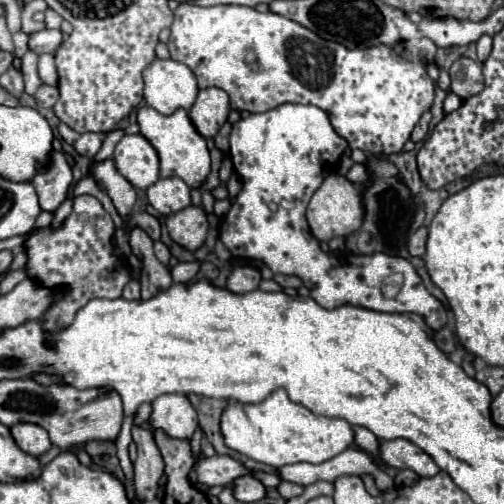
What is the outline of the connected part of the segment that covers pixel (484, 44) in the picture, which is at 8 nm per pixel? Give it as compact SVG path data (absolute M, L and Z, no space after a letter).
M484 34L476 44L478 44L478 60L484 62L486 56L490 54L490 50L492 50L492 38L488 34Z

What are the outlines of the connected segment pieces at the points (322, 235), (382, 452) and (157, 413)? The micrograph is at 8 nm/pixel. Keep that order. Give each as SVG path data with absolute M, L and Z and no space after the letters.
M330 174L322 186L314 192L308 210L306 210L306 220L310 224L310 230L314 238L328 242L334 236L346 236L356 232L362 226L362 204L360 204L360 194L354 188L354 184L340 174Z
M378 440L378 444L378 458L392 468L410 468L418 476L434 476L440 470L424 450L408 440Z
M164 394L152 402L150 426L152 430L164 430L164 434L170 438L192 440L198 428L198 416L186 396Z

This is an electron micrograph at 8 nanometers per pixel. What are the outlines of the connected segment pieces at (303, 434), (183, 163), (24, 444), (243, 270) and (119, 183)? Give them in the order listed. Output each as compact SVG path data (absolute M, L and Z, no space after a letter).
M282 388L258 404L228 402L220 414L220 432L228 448L274 468L296 462L320 464L346 450L354 440L352 426L346 420L314 416L308 408L294 404Z
M150 106L138 108L138 126L140 126L140 134L156 148L158 158L160 158L160 176L168 178L168 176L178 176L182 178L188 186L196 188L204 182L204 178L210 172L210 154L206 148L206 140L196 132L194 124L188 118L186 110L176 110L174 114L160 114Z
M20 422L20 424L14 424L10 428L16 444L26 452L26 454L32 454L32 456L40 456L44 452L48 452L52 448L50 444L50 438L46 434L44 428L36 426L36 424L28 424L28 422Z
M240 266L234 268L226 280L226 290L234 290L234 294L246 294L246 290L258 288L258 268Z
M106 160L106 162L100 162L100 164L92 164L92 172L96 176L98 186L102 190L106 190L108 196L112 198L120 216L130 214L130 210L136 202L136 192L134 192L134 186L116 170L114 162Z

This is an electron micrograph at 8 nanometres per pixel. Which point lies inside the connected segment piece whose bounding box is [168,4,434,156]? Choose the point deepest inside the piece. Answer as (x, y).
(375, 97)

